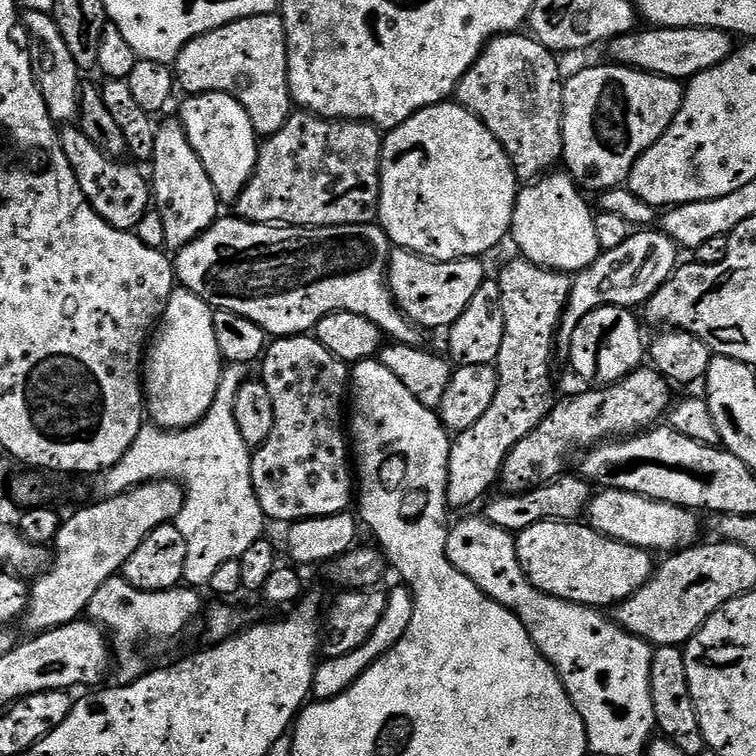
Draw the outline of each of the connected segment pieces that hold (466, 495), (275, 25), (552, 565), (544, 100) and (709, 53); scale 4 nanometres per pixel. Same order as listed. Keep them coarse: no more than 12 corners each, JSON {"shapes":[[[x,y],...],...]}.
{"shapes":[[[515,258],[494,402],[455,433],[449,509],[497,487],[548,417],[571,275]],[[280,14],[194,38],[174,75],[188,96],[221,92],[260,138],[294,111]],[[584,522],[516,536],[547,596],[611,609],[651,578],[653,553]],[[494,36],[455,103],[498,138],[517,181],[564,158],[557,53]],[[636,30],[611,41],[621,66],[687,82],[726,62],[733,33]]]}

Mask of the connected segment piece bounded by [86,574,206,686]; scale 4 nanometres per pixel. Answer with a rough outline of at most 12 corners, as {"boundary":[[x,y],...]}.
{"boundary":[[111,576],[87,619],[110,633],[124,686],[201,623],[191,586],[147,592]]}

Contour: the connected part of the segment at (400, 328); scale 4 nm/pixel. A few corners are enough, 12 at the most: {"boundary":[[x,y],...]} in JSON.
{"boundary":[[217,219],[175,279],[272,338],[335,312],[417,343],[379,223]]}

